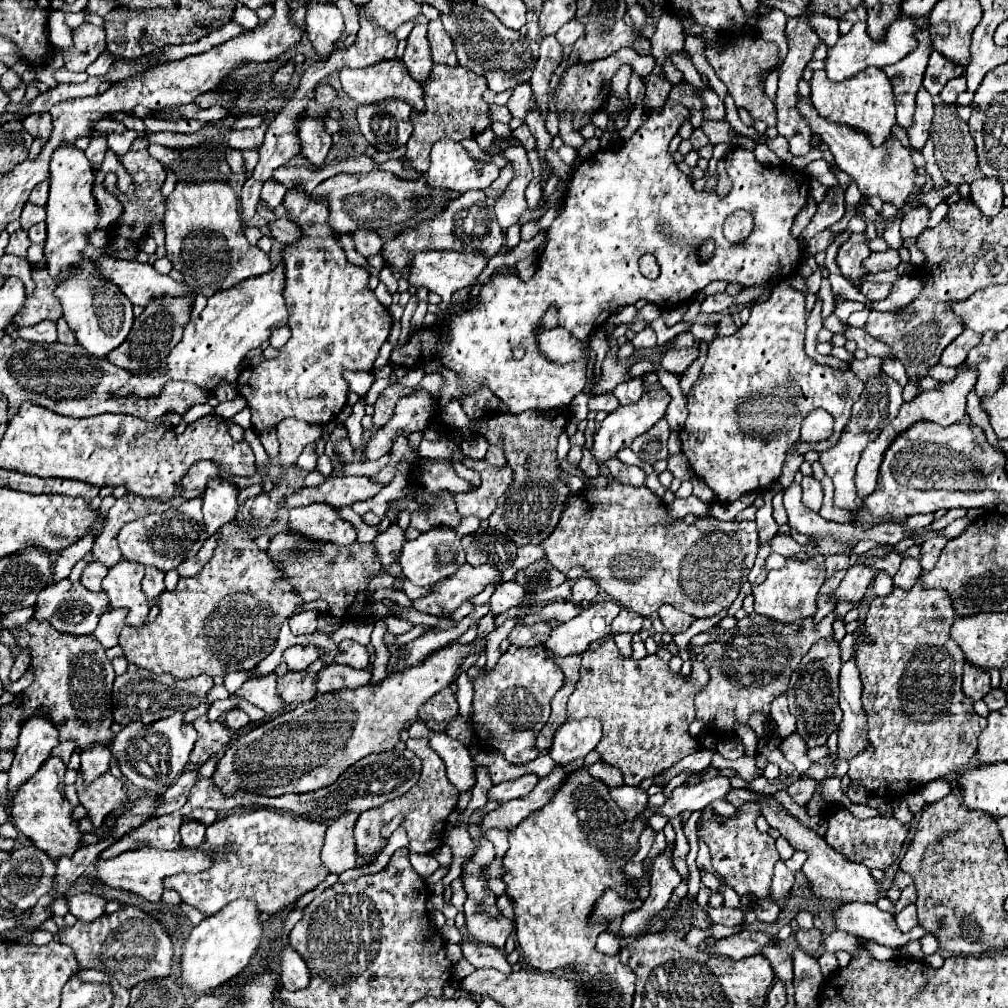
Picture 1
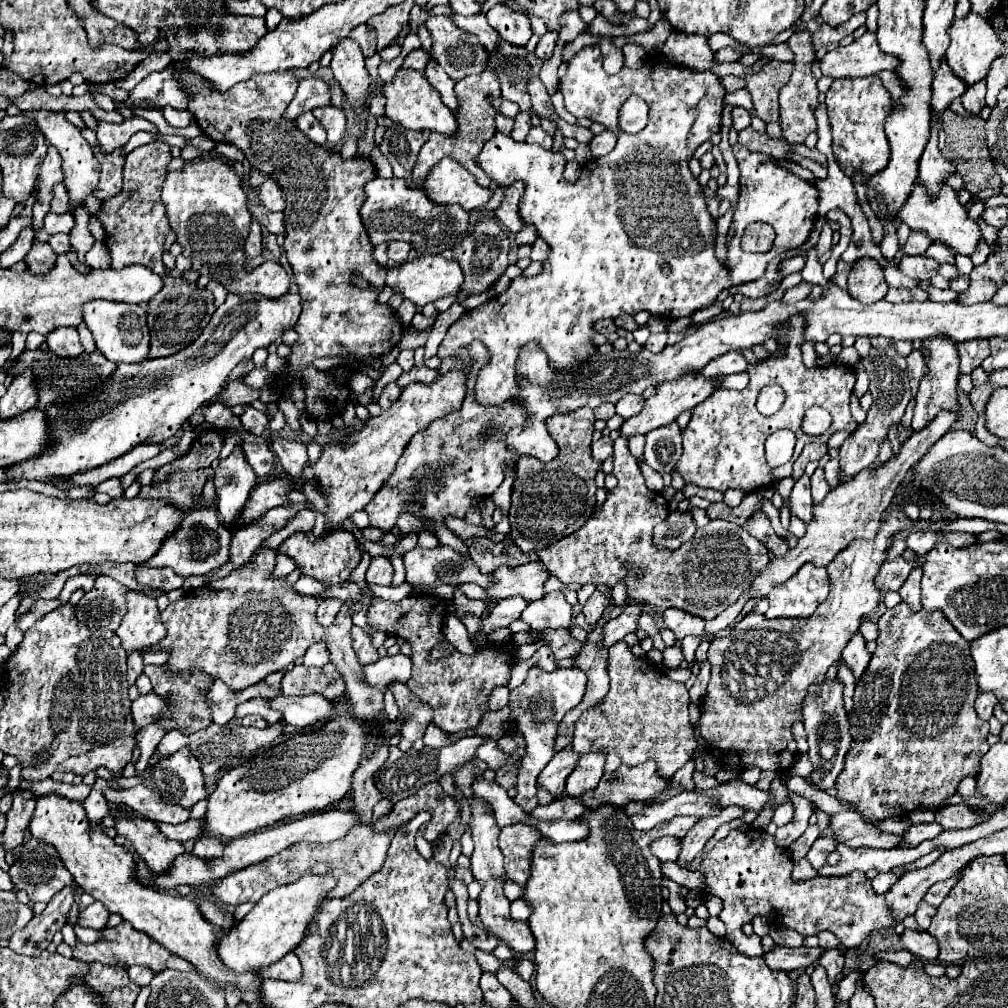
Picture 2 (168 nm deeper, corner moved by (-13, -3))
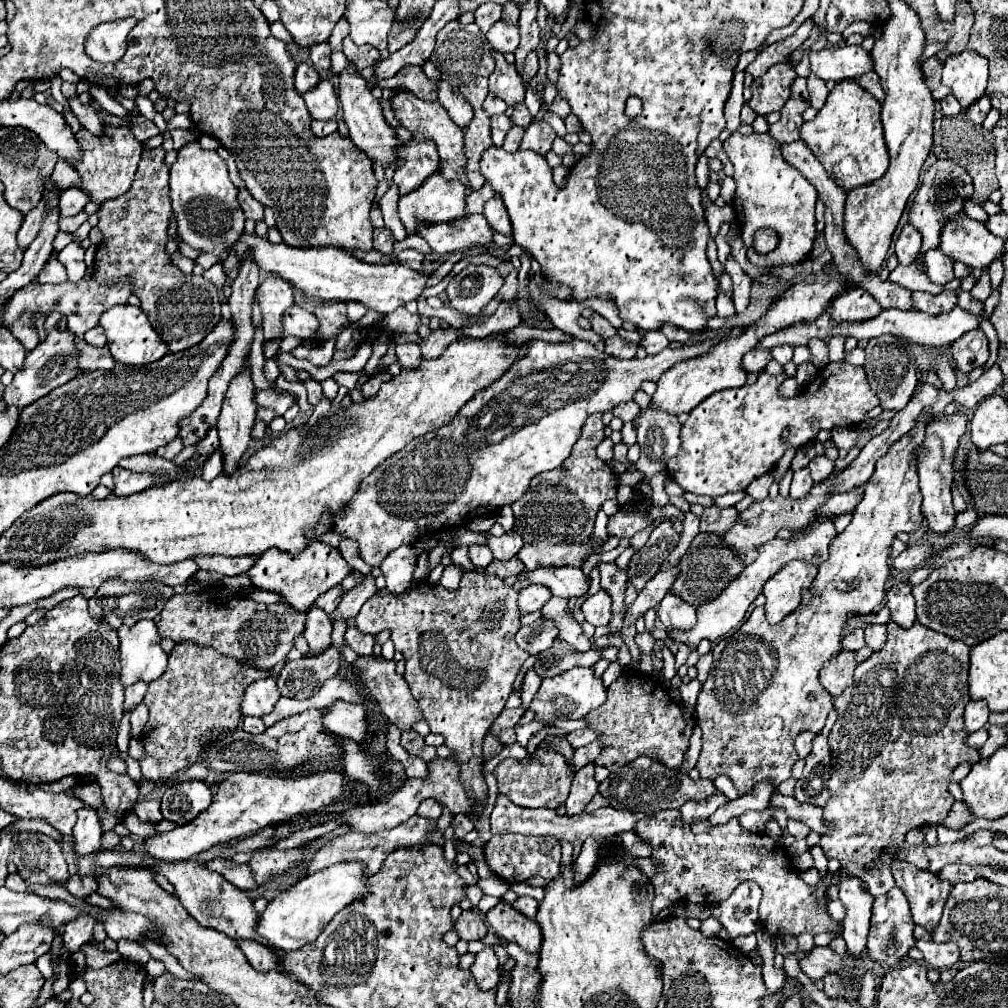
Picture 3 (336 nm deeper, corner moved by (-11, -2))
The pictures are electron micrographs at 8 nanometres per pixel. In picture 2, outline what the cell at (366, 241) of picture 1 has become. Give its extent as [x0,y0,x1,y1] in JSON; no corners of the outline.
[388,240,410,264]

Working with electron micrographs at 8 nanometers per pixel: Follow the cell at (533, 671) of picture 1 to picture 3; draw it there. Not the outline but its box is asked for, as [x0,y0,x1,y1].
[530,667,606,723]

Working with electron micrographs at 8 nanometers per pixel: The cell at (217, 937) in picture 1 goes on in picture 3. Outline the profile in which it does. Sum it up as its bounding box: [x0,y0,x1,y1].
[256,861,368,953]

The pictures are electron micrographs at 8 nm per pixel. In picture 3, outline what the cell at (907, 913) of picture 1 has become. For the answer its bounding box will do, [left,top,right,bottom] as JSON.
[866,851,952,931]

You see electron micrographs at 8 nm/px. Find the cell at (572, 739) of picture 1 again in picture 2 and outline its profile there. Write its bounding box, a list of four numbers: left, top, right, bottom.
[566,750,606,796]

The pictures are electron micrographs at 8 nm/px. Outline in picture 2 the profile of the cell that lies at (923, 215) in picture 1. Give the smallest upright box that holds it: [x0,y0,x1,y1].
[904,230,932,256]

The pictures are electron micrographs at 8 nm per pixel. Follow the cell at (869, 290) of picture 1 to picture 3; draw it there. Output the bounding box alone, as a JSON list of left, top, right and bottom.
[912,291,958,315]

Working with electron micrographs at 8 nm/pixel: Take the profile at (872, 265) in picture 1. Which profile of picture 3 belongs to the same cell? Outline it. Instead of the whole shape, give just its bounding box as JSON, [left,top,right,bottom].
[916,249,954,285]

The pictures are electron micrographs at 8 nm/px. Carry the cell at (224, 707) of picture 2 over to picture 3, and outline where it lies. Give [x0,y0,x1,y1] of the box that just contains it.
[242,677,280,717]

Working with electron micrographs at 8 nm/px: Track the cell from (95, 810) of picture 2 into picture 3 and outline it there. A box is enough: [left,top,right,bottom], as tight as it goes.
[74,807,102,857]

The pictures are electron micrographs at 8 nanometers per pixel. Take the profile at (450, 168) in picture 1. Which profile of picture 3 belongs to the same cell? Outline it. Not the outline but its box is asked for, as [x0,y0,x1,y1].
[398,173,466,235]

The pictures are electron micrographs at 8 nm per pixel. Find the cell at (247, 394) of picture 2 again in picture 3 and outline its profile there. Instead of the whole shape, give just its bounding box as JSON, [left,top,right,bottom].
[256,389,296,415]

